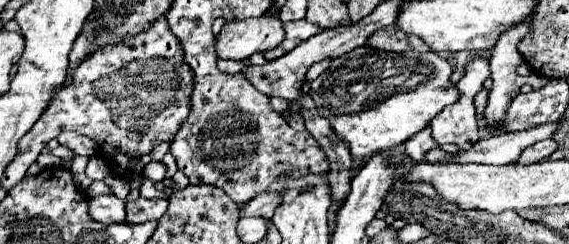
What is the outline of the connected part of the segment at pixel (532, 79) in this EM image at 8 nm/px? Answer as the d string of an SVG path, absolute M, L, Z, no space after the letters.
M527 18L527 22L523 22L523 24L519 24L519 26L513 26L511 30L503 32L503 34L499 36L499 42L495 44L495 50L493 50L493 56L491 56L491 62L489 62L489 64L491 64L493 88L491 88L491 92L489 92L489 102L487 102L487 108L483 110L483 116L485 116L487 128L493 130L493 132L499 130L501 122L503 122L505 116L507 116L507 108L509 108L511 100L519 94L519 90L521 90L523 84L529 84L534 87L534 90L539 90L543 88L549 80L545 78L545 76L541 77L536 73L532 73L529 76L517 76L517 72L515 72L515 68L523 62L523 56L519 54L517 44L519 44L519 40L521 40L523 36L529 34L529 22L531 22L531 18Z

